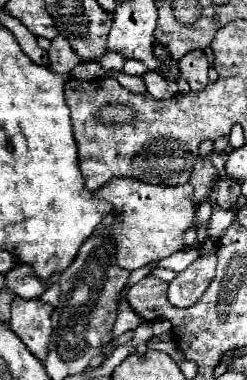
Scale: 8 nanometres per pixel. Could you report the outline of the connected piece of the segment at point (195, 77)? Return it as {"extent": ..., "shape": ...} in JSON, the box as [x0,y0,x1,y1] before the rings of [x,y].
{"extent":[179,51,209,91],"shape":[[[203,51],[187,53],[185,57],[179,59],[179,65],[181,65],[181,77],[187,79],[187,83],[191,85],[193,91],[199,91],[209,83],[209,79],[207,79],[209,63],[207,63],[207,57]]]}

